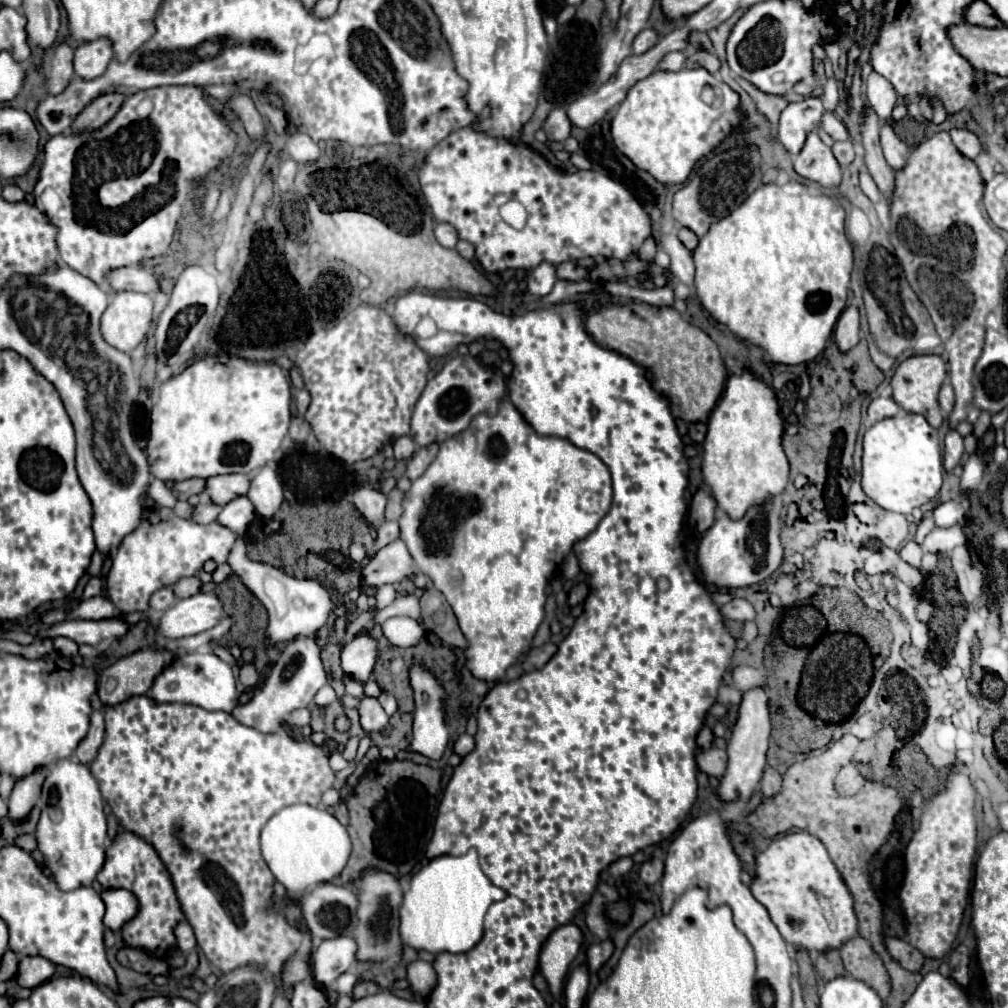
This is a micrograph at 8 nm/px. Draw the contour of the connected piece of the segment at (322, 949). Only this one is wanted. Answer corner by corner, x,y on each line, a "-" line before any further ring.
349,936
323,940
321,946
311,956
315,982
323,988
331,986
343,972
351,968
351,964
355,962
355,950
357,944

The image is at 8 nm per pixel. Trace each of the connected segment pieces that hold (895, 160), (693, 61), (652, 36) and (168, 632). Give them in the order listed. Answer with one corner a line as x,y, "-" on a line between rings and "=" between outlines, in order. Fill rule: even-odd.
883,122
881,124
881,148
883,148
883,154
885,154
885,160
891,168
895,170
901,170
907,162
907,156
909,156
909,148
905,146
905,142
899,140
899,136
893,132
893,126
891,122
=
697,50
695,54
691,54
687,60
685,60
685,68
707,68
711,74
715,74
719,70
719,58
707,50
=
645,28
643,32
639,32
639,36
633,40
633,54
643,54
649,48
653,48
657,44
657,34
653,28
=
199,592
165,610
157,622
157,632
165,638
193,636
213,628
221,620
221,612
223,606
215,594

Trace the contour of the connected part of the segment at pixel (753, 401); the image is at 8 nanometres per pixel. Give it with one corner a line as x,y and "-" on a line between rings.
743,370
741,376
729,376
725,392
709,418
707,438
703,442
703,480
711,496
727,516
741,520
751,504
775,500
789,482
789,464
781,448
783,420
773,390

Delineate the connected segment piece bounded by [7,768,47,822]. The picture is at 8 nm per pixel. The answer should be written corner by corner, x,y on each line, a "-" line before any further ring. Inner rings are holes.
39,768
33,774
25,776
23,780
15,782
15,788
7,800
11,822
27,820
33,804
39,800
39,792
41,792
41,786
45,780
45,772
47,772
45,768

